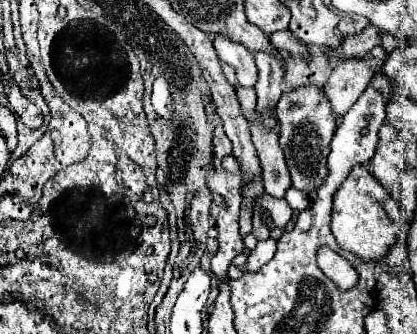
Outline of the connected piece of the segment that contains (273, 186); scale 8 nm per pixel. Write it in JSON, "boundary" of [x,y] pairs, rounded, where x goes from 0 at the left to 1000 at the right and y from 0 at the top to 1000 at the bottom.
{"boundary":[[[597,362],[607,434],[631,494],[631,554],[635,578],[650,590],[683,590],[698,560],[693,506],[683,494],[679,452],[669,440],[664,398],[640,398],[640,386],[621,386],[621,362]]]}

